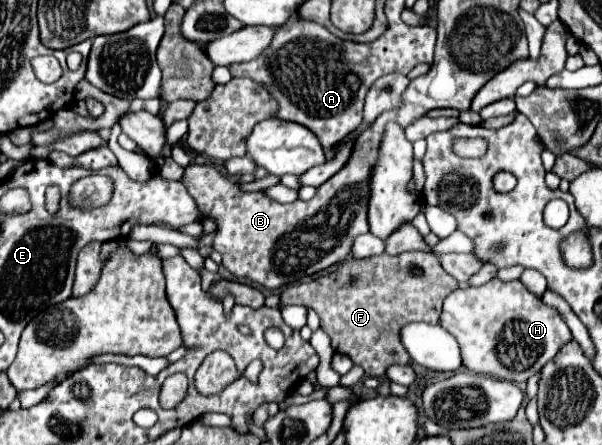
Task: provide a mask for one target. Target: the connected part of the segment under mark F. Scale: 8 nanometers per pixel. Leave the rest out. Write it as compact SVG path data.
M402 252L398 256L380 254L380 256L370 256L364 260L344 260L334 272L326 276L282 290L280 306L300 304L300 306L314 308L316 314L320 316L320 326L330 336L332 348L336 352L346 354L354 364L362 366L366 376L384 376L392 364L410 362L408 352L404 352L400 344L400 328L404 328L404 324L408 322L438 324L442 302L456 288L458 288L456 278L448 276L448 272L444 272L440 262L432 254L426 254L426 252Z

